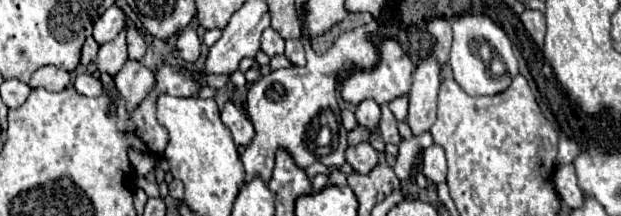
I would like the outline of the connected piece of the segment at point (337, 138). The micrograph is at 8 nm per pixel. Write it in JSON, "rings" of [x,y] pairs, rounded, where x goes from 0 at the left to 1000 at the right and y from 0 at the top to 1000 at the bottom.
{"rings":[[[599,97],[586,125],[551,153],[538,218],[528,227],[522,255],[509,255],[499,199],[490,199],[496,273],[493,310],[448,319],[422,347],[403,394],[396,449],[396,514],[412,625],[396,681],[396,699],[386,718],[396,782],[396,847],[403,847],[409,819],[419,819],[422,838],[438,829],[441,718],[451,681],[464,690],[477,764],[486,782],[506,755],[522,755],[525,773],[548,773],[557,745],[554,699],[560,662],[541,468],[541,356],[544,329],[554,319],[593,319],[605,301],[605,162],[609,106]]]}

